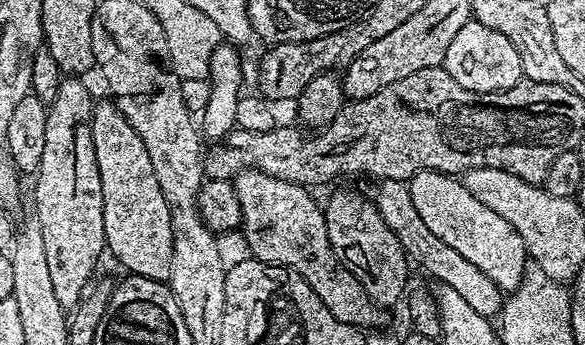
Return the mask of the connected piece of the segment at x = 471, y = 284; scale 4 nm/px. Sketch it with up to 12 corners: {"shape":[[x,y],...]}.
{"shape":[[404,180],[378,182],[373,202],[403,251],[494,318],[501,289],[436,237]]}

